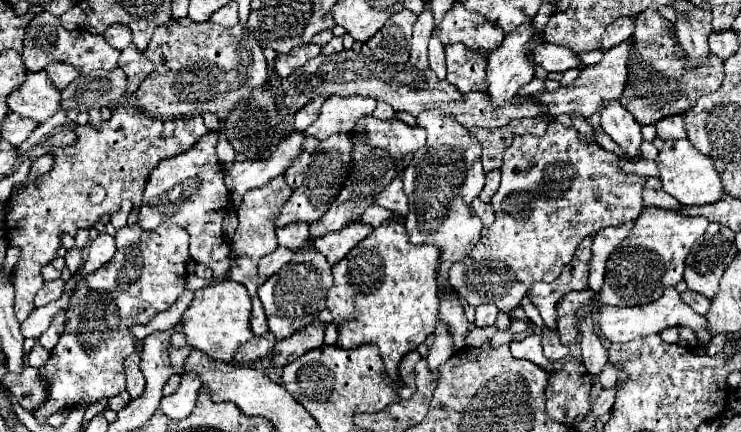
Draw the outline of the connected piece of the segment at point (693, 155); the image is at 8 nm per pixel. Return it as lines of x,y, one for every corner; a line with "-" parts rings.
688,138
666,140
664,148
656,158
656,166
660,170
660,180
664,184
664,190
670,196
674,196
680,204
710,204
710,202
718,202
724,194
720,176
716,174
712,160
702,152
698,152

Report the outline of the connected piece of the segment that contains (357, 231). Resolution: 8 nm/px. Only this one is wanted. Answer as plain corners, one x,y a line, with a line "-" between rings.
354,222
352,226
344,226
344,230
326,234
324,238
316,238
314,246
316,250
320,250
326,260
330,264
340,262
358,242
362,242
366,236
370,236
374,232
372,224
364,224
364,222

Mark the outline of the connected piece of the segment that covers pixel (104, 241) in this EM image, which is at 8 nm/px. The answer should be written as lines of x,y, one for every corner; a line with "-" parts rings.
98,234
98,238
88,246
88,256
84,260
84,270
82,274
92,274
100,266
108,264
116,252
114,238
110,234

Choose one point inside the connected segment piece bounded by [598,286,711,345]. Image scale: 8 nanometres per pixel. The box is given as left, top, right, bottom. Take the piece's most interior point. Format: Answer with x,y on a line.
618,324

